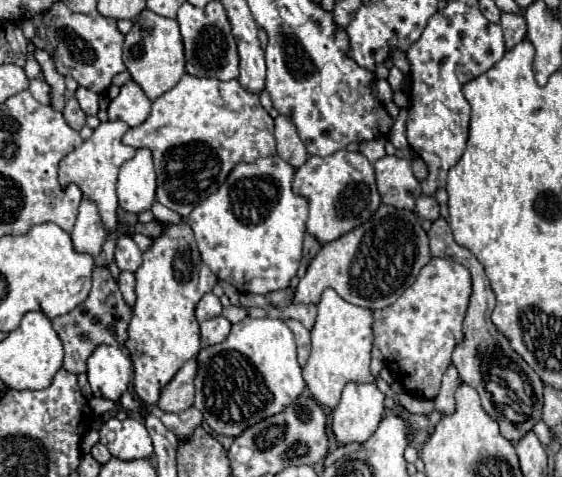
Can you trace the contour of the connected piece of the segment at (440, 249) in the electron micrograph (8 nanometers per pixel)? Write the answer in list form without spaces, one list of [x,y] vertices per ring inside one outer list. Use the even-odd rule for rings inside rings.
[[[444,219],[432,223],[428,237],[430,237],[430,251],[434,257],[452,257],[456,263],[466,265],[472,273],[472,297],[468,313],[464,317],[464,341],[454,349],[452,363],[458,369],[460,379],[478,391],[484,411],[498,423],[502,437],[510,439],[510,443],[516,445],[518,439],[522,439],[526,431],[532,431],[532,427],[542,419],[544,383],[528,367],[528,363],[510,349],[506,337],[500,335],[494,323],[490,321],[490,313],[494,311],[496,299],[490,289],[486,273],[480,271],[478,259],[468,249],[454,243],[450,225]]]

